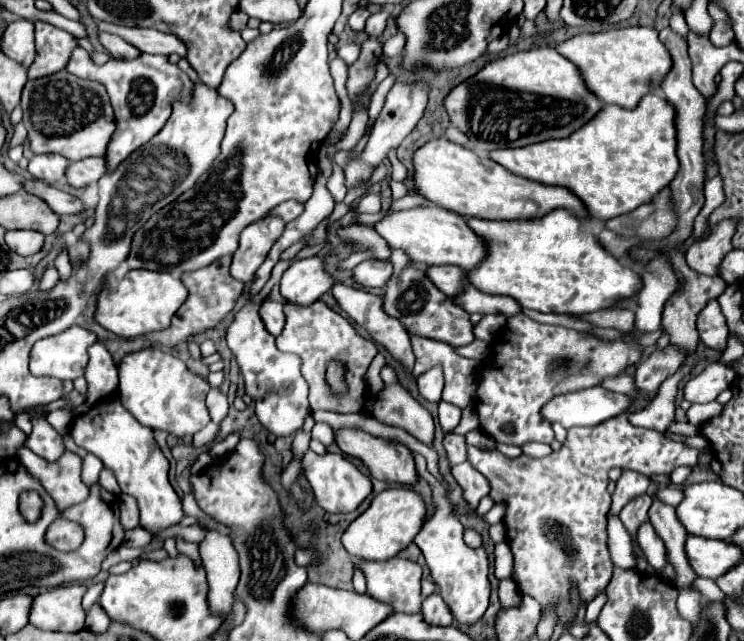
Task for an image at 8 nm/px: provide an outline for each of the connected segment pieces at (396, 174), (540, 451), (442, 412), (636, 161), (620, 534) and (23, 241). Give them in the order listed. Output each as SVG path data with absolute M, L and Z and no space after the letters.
M390 151L388 159L392 161L392 179L396 179L396 181L404 181L408 173L406 173L406 167L398 161L396 151Z
M526 443L526 445L522 447L522 451L524 451L526 455L532 455L532 457L546 457L546 455L552 453L550 445L544 445L544 443Z
M440 401L440 409L438 409L438 419L440 419L440 425L444 429L444 433L450 433L458 423L460 423L460 409L454 407L454 405L448 405L444 401Z
M650 93L644 97L636 109L624 109L618 105L606 105L596 119L592 119L582 129L574 131L566 139L550 139L536 145L526 145L518 149L500 149L492 151L490 159L506 167L518 177L526 177L544 185L562 185L572 189L584 205L590 217L608 221L612 217L634 211L644 203L652 203L652 199L670 185L672 177L676 177L680 169L680 161L676 157L676 109L660 95Z
M620 521L608 523L608 547L610 547L610 557L616 567L634 567L636 565L636 551L634 551L634 539L632 535L624 529Z
M8 231L6 243L14 253L28 257L28 255L34 255L42 249L44 235L36 233L36 231Z

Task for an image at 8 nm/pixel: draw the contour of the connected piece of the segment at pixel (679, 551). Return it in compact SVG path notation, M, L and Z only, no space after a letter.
M652 497L652 507L648 511L650 523L654 525L656 533L664 541L668 549L668 557L672 567L676 569L676 587L692 587L690 583L696 579L696 573L690 569L686 551L684 551L684 541L686 541L686 529L680 525L674 507L662 503L658 497Z

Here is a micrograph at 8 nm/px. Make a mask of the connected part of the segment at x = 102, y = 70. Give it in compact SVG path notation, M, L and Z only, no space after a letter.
M76 47L72 51L72 57L68 59L66 71L82 79L100 81L110 95L110 101L116 113L116 133L106 151L108 171L114 171L118 163L122 163L132 151L148 143L168 121L172 113L172 103L178 99L186 99L192 91L192 81L188 79L188 75L180 71L178 65L170 63L168 57L164 55L142 53L140 57L132 61L110 59L106 65L96 67L90 61L90 57L84 57L84 49Z

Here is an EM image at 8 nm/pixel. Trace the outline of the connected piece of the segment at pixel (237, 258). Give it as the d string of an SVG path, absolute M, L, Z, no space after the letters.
M276 215L248 225L240 235L240 247L232 255L230 275L242 283L252 281L258 265L264 263L268 249L280 237L282 229L284 221Z

